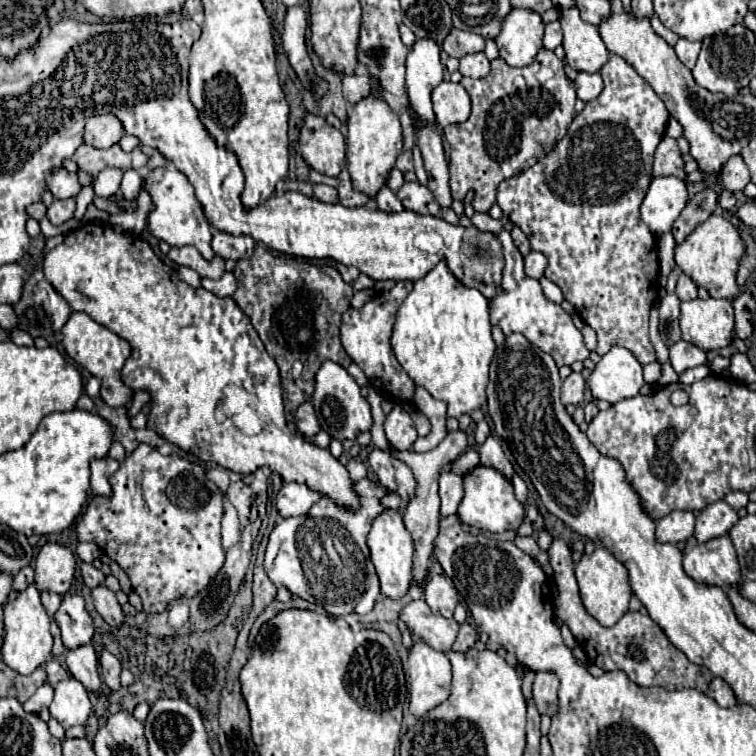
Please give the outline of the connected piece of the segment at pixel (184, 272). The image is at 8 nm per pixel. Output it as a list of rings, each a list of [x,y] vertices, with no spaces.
[[[179,266],[177,269],[178,278],[193,288],[198,288],[201,286],[201,277],[194,270],[185,267]]]

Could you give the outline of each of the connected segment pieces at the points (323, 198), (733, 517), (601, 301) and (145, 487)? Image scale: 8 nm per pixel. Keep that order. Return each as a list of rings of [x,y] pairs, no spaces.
[[[316,184],[316,186],[314,186],[314,196],[316,196],[320,202],[328,202],[328,204],[338,202],[338,192],[336,192],[336,188],[332,188],[332,186]]]
[[[718,500],[706,506],[702,512],[698,512],[694,536],[698,538],[698,542],[708,542],[710,538],[726,536],[736,522],[738,522],[738,512],[724,500]]]
[[[612,54],[602,66],[604,90],[576,114],[566,136],[550,154],[526,172],[498,186],[498,206],[528,236],[532,250],[546,256],[546,278],[560,286],[564,298],[578,308],[582,320],[598,334],[598,356],[612,346],[628,348],[642,366],[658,360],[648,338],[648,314],[658,298],[658,240],[640,218],[640,206],[652,180],[654,152],[666,132],[668,110],[650,84],[622,58]]]
[[[140,444],[132,456],[126,456],[118,472],[110,478],[110,486],[112,496],[96,494],[88,502],[82,520],[76,524],[78,540],[98,544],[110,560],[120,564],[120,568],[128,574],[132,588],[142,598],[148,614],[164,612],[172,600],[182,596],[190,598],[204,590],[210,578],[214,578],[224,564],[224,550],[220,546],[224,496],[214,484],[208,484],[204,468],[178,456],[162,456],[156,448]]]

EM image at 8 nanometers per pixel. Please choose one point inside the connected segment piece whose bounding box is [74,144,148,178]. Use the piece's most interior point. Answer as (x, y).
(92, 160)

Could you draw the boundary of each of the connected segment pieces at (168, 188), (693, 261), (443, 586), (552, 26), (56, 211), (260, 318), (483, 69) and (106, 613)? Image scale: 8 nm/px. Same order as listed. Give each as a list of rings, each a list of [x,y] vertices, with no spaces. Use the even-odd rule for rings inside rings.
[[[154,168],[146,176],[144,188],[150,194],[152,204],[154,204],[154,210],[150,212],[150,226],[148,226],[148,230],[158,240],[168,242],[170,246],[186,246],[186,244],[192,244],[192,246],[198,248],[198,252],[206,260],[210,260],[214,256],[214,252],[210,248],[210,240],[212,240],[210,224],[204,218],[202,206],[200,206],[196,194],[194,194],[194,186],[188,182],[188,178],[180,170]]]
[[[712,214],[706,222],[696,226],[694,234],[690,234],[686,242],[682,242],[682,246],[676,246],[676,264],[698,286],[704,286],[710,292],[710,296],[732,300],[740,292],[736,284],[736,272],[744,252],[746,252],[744,240],[740,232],[732,226],[732,222],[726,220],[724,216]]]
[[[440,574],[430,576],[430,582],[426,582],[426,586],[424,586],[424,598],[426,598],[426,604],[430,606],[430,610],[444,618],[452,618],[454,608],[458,604],[458,592],[456,592],[452,580],[446,576],[440,576]]]
[[[550,22],[546,24],[546,34],[544,34],[544,48],[554,50],[562,44],[562,28],[560,22]]]
[[[72,198],[54,200],[54,204],[48,208],[48,220],[52,224],[64,224],[66,220],[70,220],[74,216],[74,210],[76,210],[76,202]]]
[[[256,244],[254,254],[248,260],[236,264],[238,290],[234,292],[236,304],[252,320],[260,340],[266,346],[266,352],[276,360],[282,376],[284,388],[284,406],[286,418],[292,420],[296,408],[310,400],[314,394],[314,376],[324,360],[334,360],[342,368],[348,368],[352,362],[340,344],[340,320],[342,314],[350,308],[352,286],[346,284],[336,268],[314,266],[308,260],[290,260],[300,272],[300,280],[292,290],[278,290],[272,278],[272,268],[278,264],[278,256],[272,254],[264,244]],[[294,362],[302,362],[304,372],[298,380],[292,378]]]
[[[484,52],[478,54],[468,54],[460,58],[460,74],[470,76],[470,78],[482,78],[490,72],[490,60],[486,58]]]
[[[98,586],[92,590],[92,598],[94,598],[94,606],[98,610],[98,614],[104,618],[104,622],[108,622],[112,626],[112,630],[118,630],[124,624],[124,612],[116,600],[116,594],[112,590],[108,590],[106,586]]]

